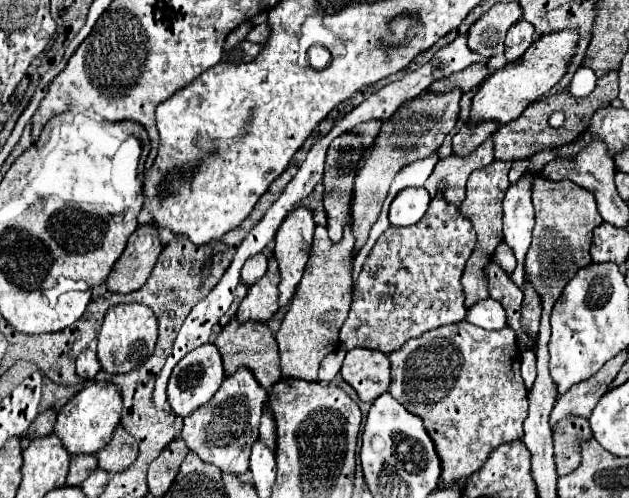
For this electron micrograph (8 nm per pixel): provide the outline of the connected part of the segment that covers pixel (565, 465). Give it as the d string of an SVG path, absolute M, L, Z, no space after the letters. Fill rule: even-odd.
M567 417L553 427L555 465L559 475L569 475L581 465L581 443L591 437L593 433L585 417Z

